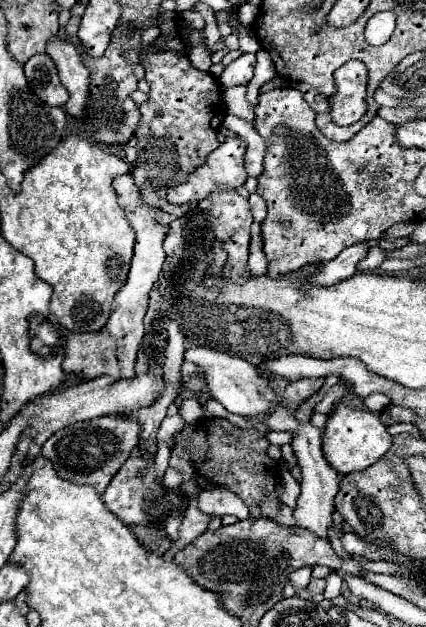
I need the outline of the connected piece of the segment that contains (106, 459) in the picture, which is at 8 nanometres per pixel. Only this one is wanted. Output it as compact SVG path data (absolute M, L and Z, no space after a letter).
M101 416L83 420L57 432L47 444L43 444L41 454L53 462L53 468L61 478L75 484L89 484L103 494L121 464L131 456L131 450L139 444L139 432L141 424L135 416Z

